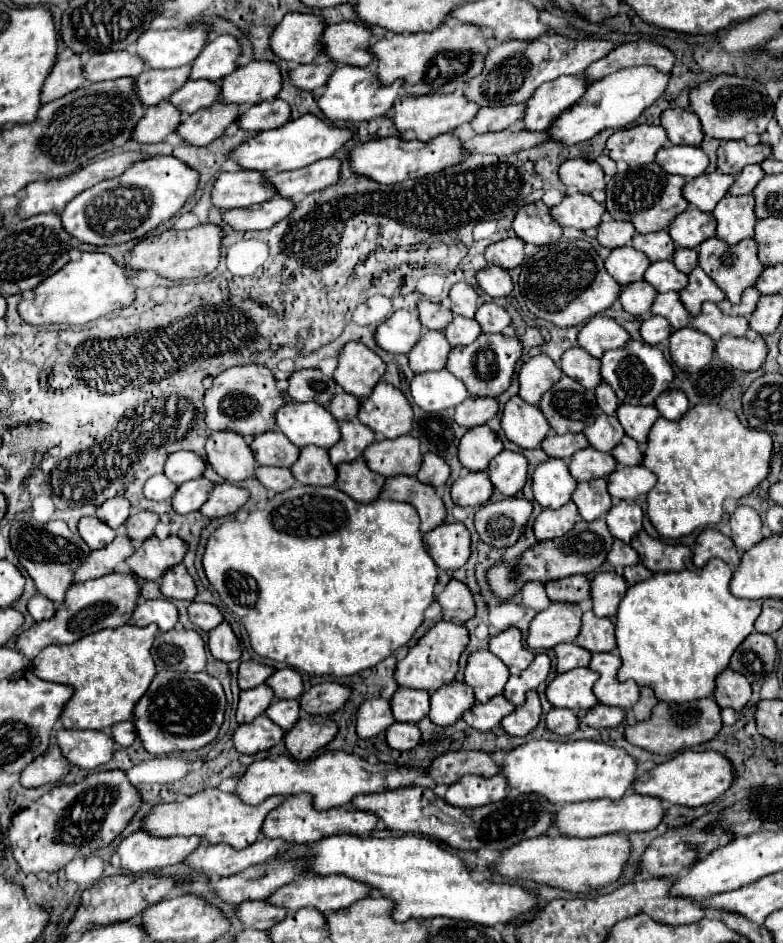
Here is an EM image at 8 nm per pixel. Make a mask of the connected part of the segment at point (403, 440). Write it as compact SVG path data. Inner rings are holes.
M400 436L396 440L380 438L372 446L364 450L364 458L368 468L374 472L392 478L400 474L416 476L422 464L422 452L420 452L420 440L414 436Z

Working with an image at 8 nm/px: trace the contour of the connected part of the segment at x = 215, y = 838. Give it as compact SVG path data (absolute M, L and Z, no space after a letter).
M218 788L202 790L194 796L184 798L182 802L168 802L168 804L156 804L142 820L142 832L148 832L152 836L200 836L208 844L228 844L236 850L242 850L256 842L260 838L260 828L264 824L266 814L276 808L284 796L272 796L264 800L258 806L244 804L234 792L222 792Z

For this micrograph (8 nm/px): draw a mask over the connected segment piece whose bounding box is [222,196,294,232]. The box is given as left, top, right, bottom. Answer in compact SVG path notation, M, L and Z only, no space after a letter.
M274 196L268 202L254 204L248 208L234 208L234 210L224 210L222 220L232 226L234 230L268 230L282 218L286 218L292 212L294 204L292 200Z

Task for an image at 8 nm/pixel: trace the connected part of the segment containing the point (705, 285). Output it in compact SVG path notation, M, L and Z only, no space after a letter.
M694 268L690 274L688 274L690 282L688 286L680 292L680 298L686 306L686 310L692 314L692 316L698 316L700 314L700 308L704 302L720 302L724 300L724 292L718 288L718 284L702 270L702 268Z

